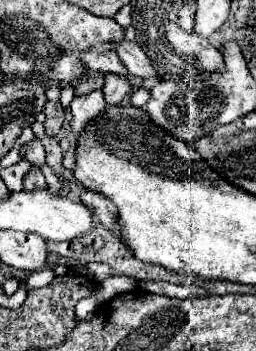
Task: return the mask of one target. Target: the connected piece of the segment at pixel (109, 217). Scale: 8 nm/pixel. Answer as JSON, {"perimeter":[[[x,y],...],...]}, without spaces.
{"perimeter":[[[82,189],[82,203],[86,203],[86,205],[92,205],[92,209],[94,209],[94,217],[104,225],[104,227],[108,227],[110,231],[114,231],[116,235],[118,235],[118,231],[120,231],[120,225],[118,225],[118,221],[116,221],[116,207],[114,207],[114,203],[110,201],[110,199],[106,199],[104,195],[100,195],[100,193],[96,193],[96,191],[88,191],[88,189]]]}

